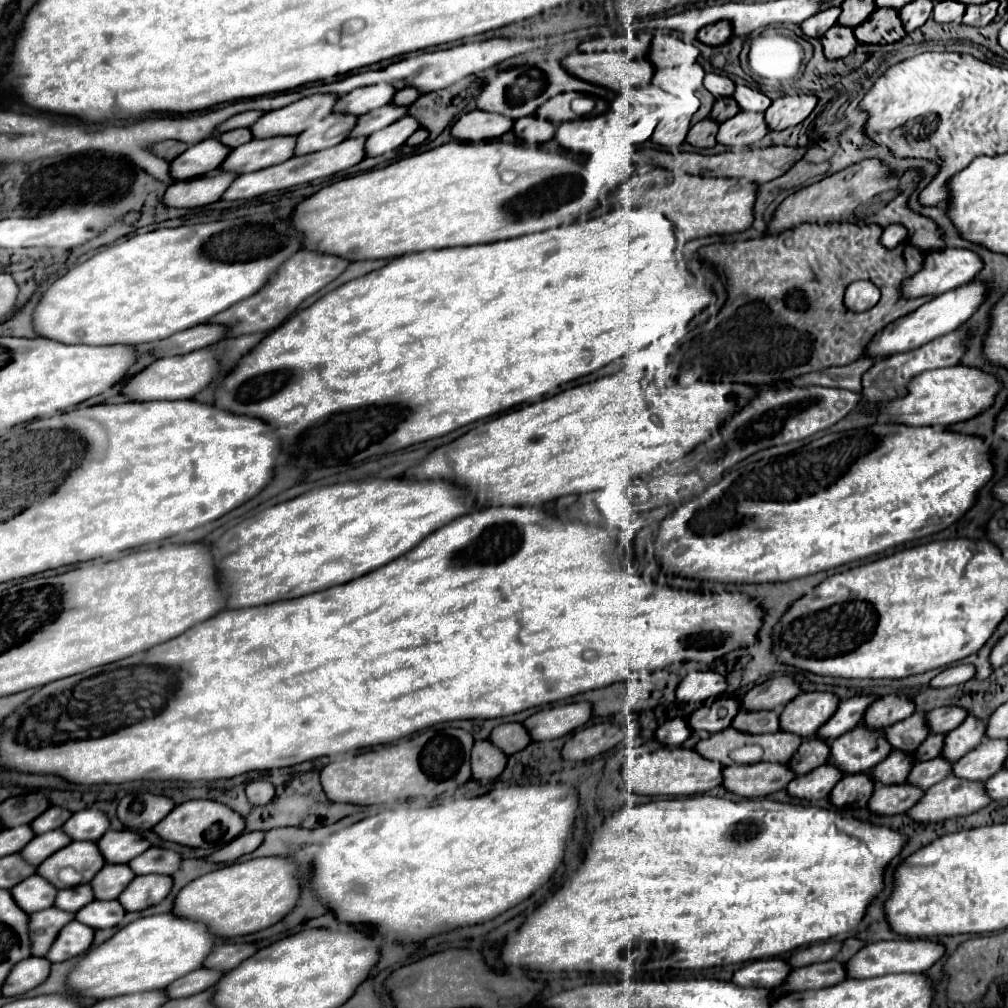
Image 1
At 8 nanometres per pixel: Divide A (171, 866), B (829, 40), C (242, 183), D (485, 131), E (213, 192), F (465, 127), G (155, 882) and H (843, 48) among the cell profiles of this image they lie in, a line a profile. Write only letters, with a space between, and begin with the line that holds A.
A
B H
C
D F
E
G

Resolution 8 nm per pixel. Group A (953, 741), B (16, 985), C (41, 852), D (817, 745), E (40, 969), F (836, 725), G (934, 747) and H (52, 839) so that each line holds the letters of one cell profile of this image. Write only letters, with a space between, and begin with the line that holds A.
A
B E
C H
D
F
G

